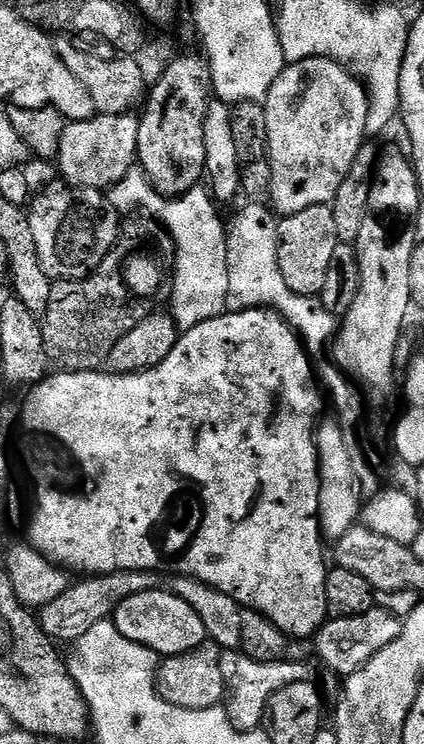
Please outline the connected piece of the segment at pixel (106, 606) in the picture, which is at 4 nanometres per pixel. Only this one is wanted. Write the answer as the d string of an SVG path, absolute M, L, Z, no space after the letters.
M115 572L114 574L91 576L81 580L84 580L81 584L73 583L66 590L66 594L54 598L54 602L39 609L40 628L54 642L81 640L82 637L87 636L90 630L101 627L107 621L104 619L107 616L109 619L115 613L118 605L126 602L126 598L161 587L161 577L155 572Z

